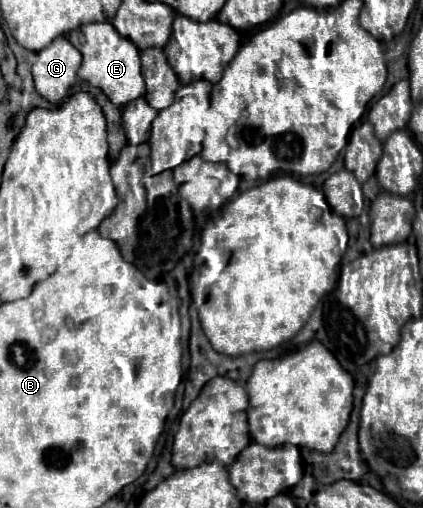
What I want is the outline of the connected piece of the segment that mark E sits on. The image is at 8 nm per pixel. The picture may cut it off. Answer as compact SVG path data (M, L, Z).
M110 22L80 26L68 34L68 40L82 54L82 66L78 70L78 76L88 84L100 88L112 104L124 106L144 94L146 86L142 78L140 52L132 42L128 42L128 38L120 38L120 34L116 34L116 28Z

